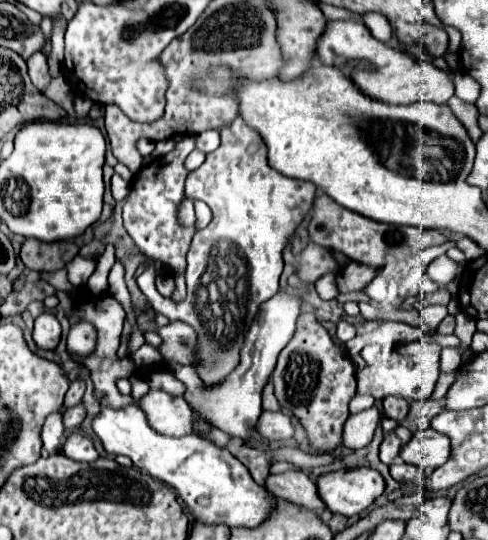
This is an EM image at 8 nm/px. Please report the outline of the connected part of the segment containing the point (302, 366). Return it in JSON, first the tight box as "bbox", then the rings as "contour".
{"bbox":[271,313,357,453],"contour":[[[303,313],[299,317],[295,337],[279,353],[271,381],[281,407],[291,411],[301,421],[309,437],[313,437],[313,447],[319,453],[333,451],[341,445],[343,425],[349,417],[349,401],[357,391],[355,369],[349,355],[333,343],[331,335],[313,313]]]}

